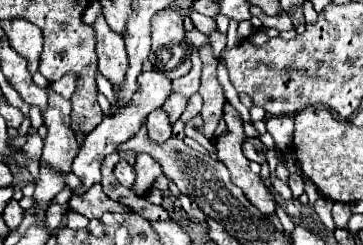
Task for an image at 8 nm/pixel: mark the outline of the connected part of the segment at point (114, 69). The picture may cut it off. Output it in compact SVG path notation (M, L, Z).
M104 16L96 18L94 30L96 30L98 70L114 86L114 90L118 90L118 86L122 86L122 82L126 78L126 66L128 66L124 40L122 40L122 36L114 34L108 28Z

